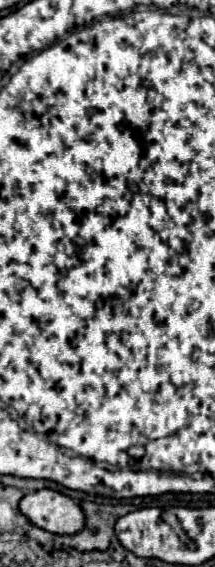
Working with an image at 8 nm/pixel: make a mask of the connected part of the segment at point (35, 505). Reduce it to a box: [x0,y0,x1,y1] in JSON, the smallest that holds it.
[19,490,85,534]

